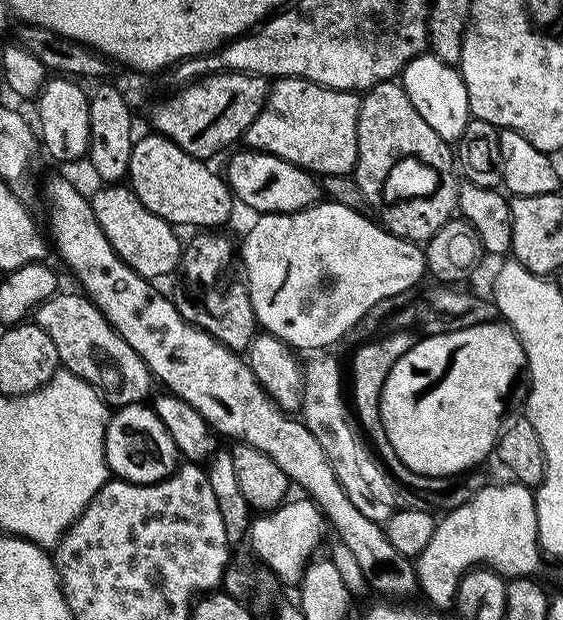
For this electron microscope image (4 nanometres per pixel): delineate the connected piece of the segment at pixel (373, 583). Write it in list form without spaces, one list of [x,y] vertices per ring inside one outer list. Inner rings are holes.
[[[61,176],[55,178],[45,188],[47,206],[52,212],[49,220],[50,233],[48,232],[52,247],[54,244],[64,264],[81,284],[82,288],[80,289],[84,295],[90,302],[94,303],[112,328],[116,329],[125,342],[144,360],[152,373],[152,377],[158,383],[160,381],[170,395],[177,396],[193,409],[198,410],[199,414],[203,415],[204,420],[210,424],[214,433],[263,451],[283,470],[296,487],[298,485],[303,488],[306,491],[304,493],[320,508],[322,517],[328,522],[328,525],[330,522],[334,530],[337,531],[335,532],[336,539],[341,540],[355,554],[355,559],[369,580],[372,591],[381,595],[378,597],[388,598],[393,602],[412,601],[409,599],[413,595],[416,597],[419,592],[414,561],[410,557],[399,554],[399,550],[395,550],[395,546],[391,546],[382,525],[376,524],[374,520],[366,518],[363,514],[359,514],[355,502],[351,502],[351,498],[347,498],[347,494],[335,476],[334,468],[330,465],[318,439],[309,431],[304,422],[281,411],[281,408],[259,386],[258,380],[251,373],[246,359],[223,346],[209,332],[203,332],[194,327],[192,323],[185,321],[167,294],[166,296],[161,294],[155,287],[151,286],[152,281],[150,279],[139,276],[137,272],[131,270],[121,261],[117,252],[107,242],[106,235],[103,234],[98,219],[95,218],[93,205],[88,197],[77,192]]]

